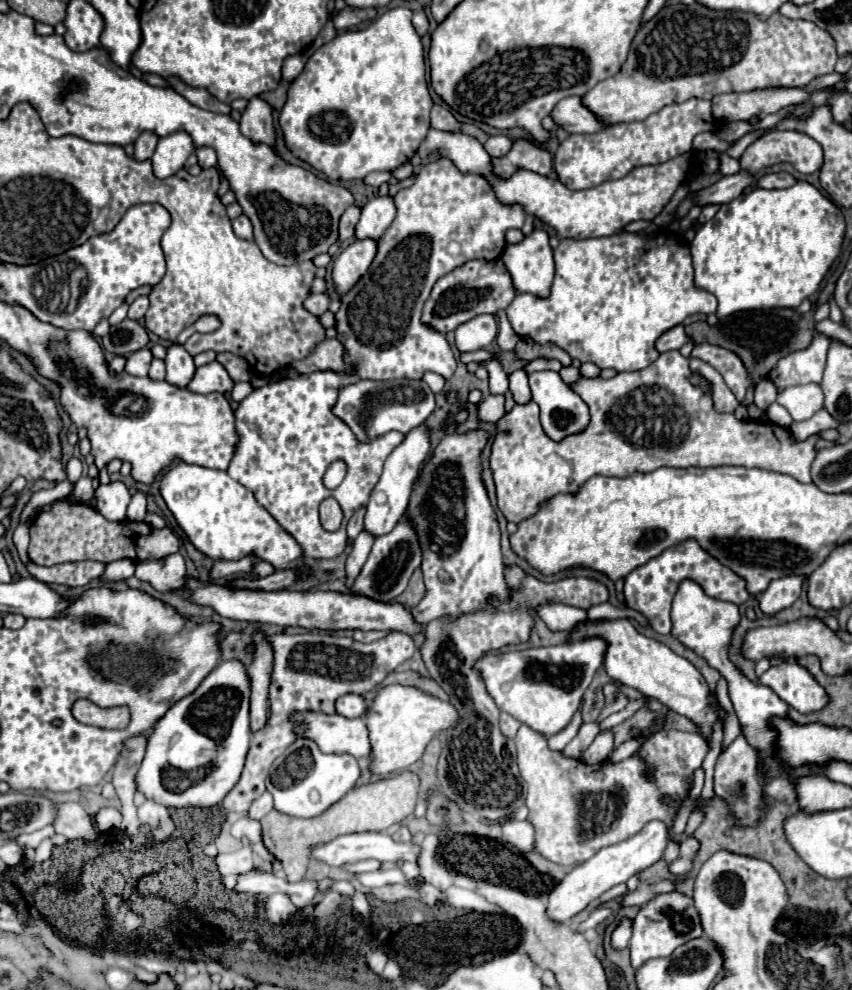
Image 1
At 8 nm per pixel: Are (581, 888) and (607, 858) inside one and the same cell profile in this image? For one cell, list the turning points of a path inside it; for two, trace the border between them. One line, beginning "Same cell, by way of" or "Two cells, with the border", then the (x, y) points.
Same cell, by way of (592, 876)

